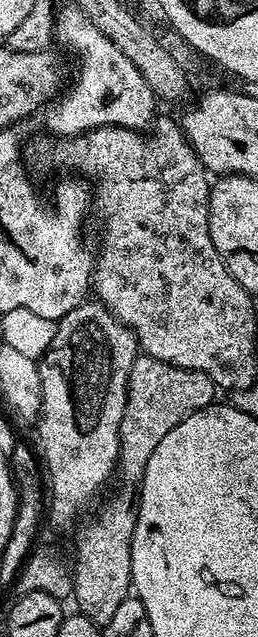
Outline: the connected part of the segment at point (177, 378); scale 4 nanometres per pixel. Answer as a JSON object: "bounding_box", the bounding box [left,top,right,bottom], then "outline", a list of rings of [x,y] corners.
{"bounding_box":[119,355,216,474],"outline":[[[137,355],[130,370],[128,401],[122,414],[119,467],[135,474],[143,473],[150,454],[154,454],[154,446],[158,446],[158,442],[178,426],[178,422],[213,403],[216,395],[216,383],[206,378],[206,374],[167,364],[153,356]]]}

